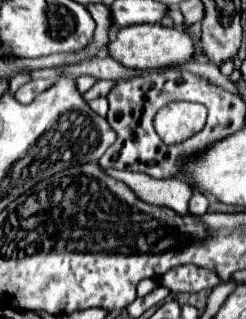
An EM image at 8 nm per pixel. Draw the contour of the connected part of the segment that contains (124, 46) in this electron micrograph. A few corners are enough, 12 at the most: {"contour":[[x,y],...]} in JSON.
{"contour":[[161,24],[127,26],[109,44],[125,68],[193,60],[191,36]]}

